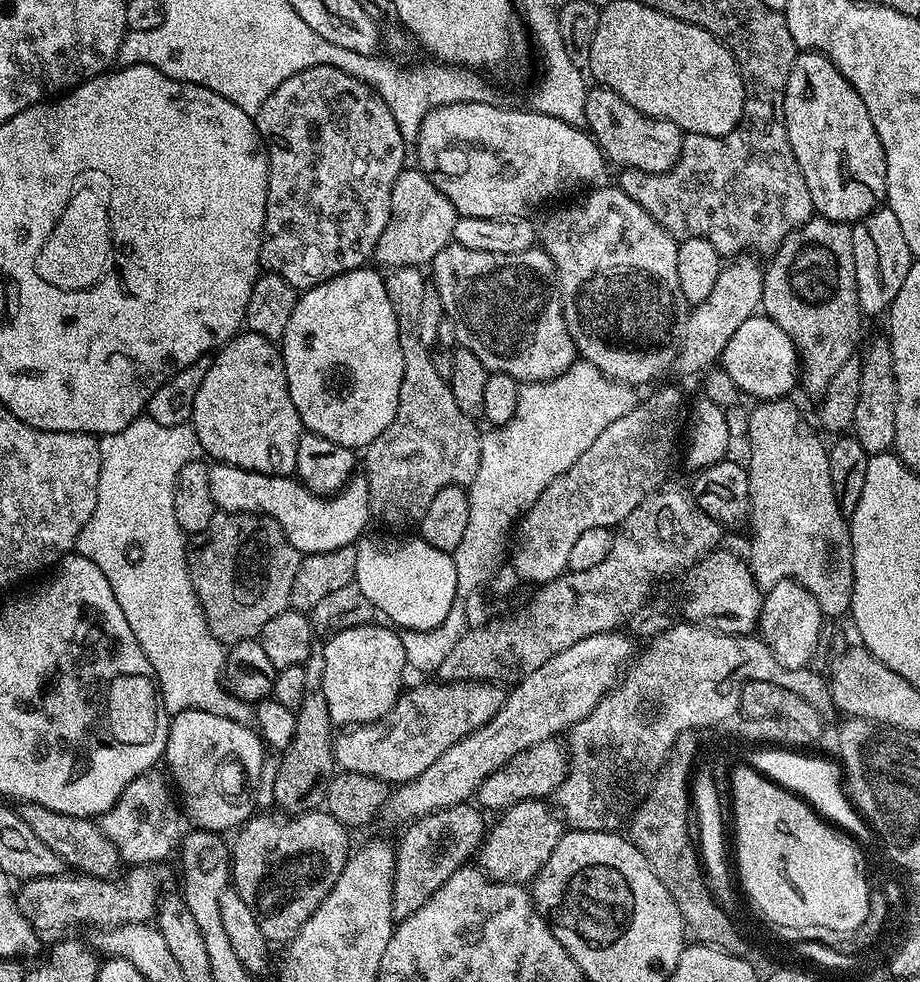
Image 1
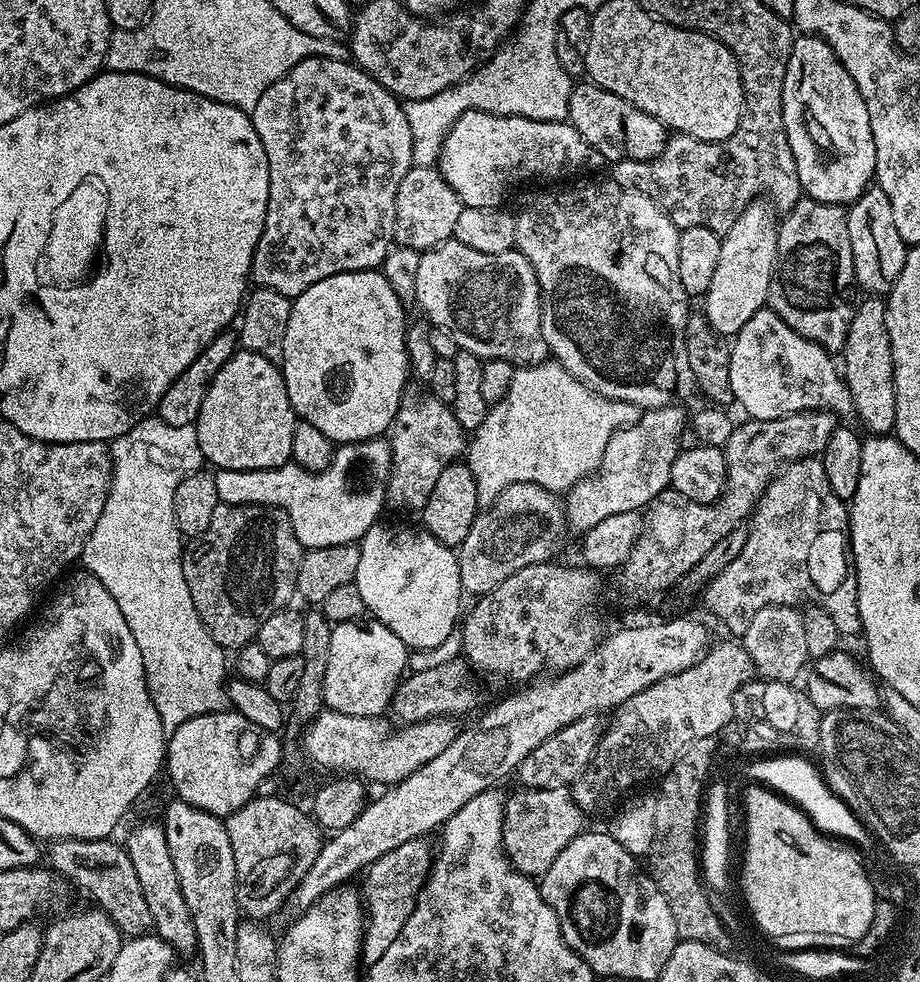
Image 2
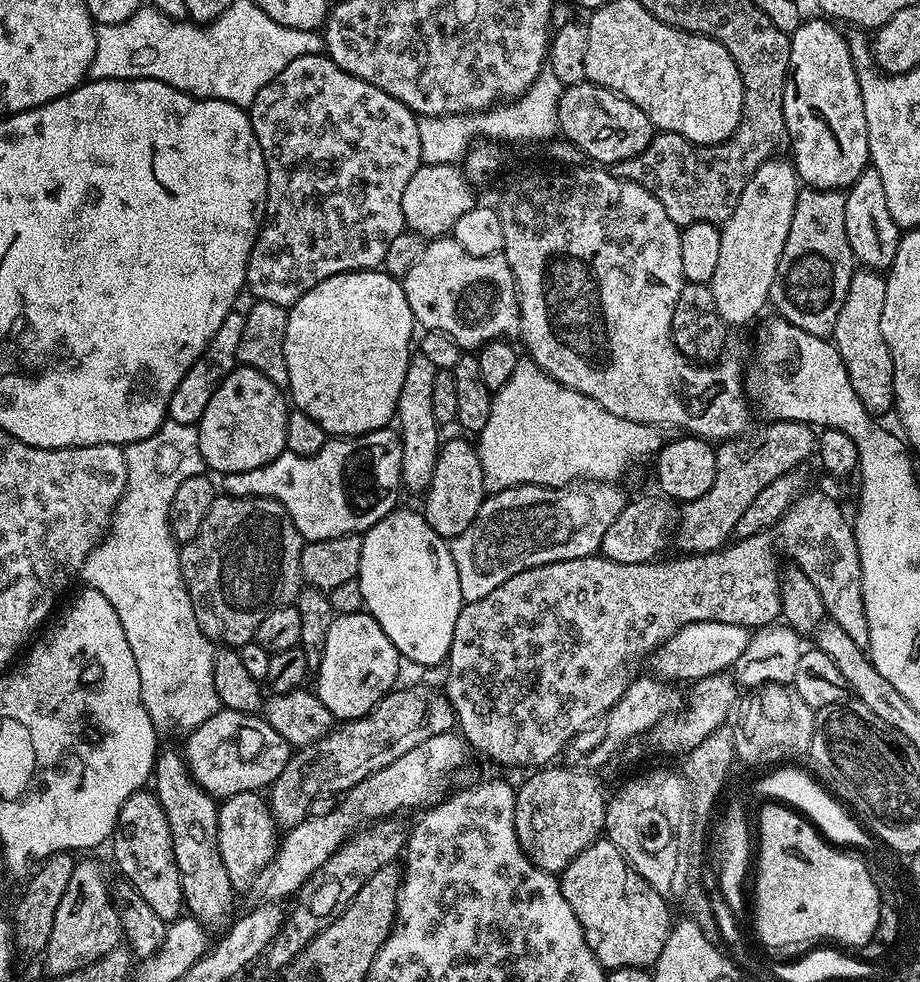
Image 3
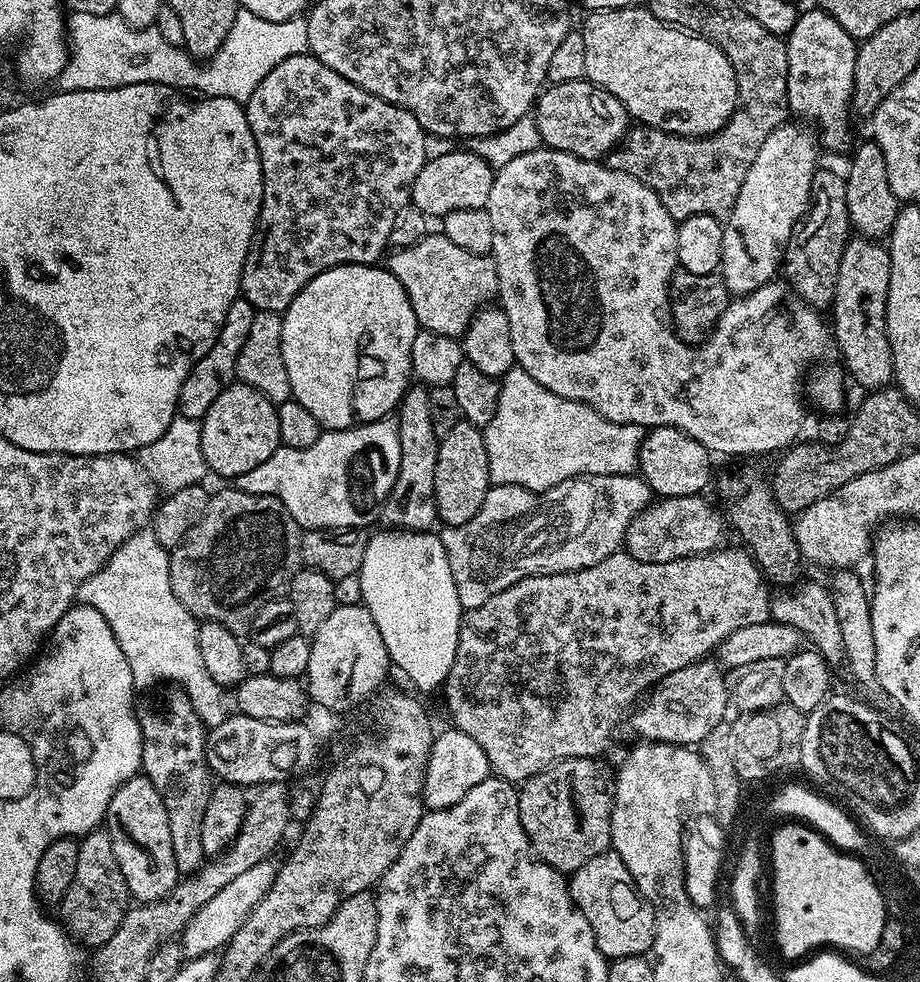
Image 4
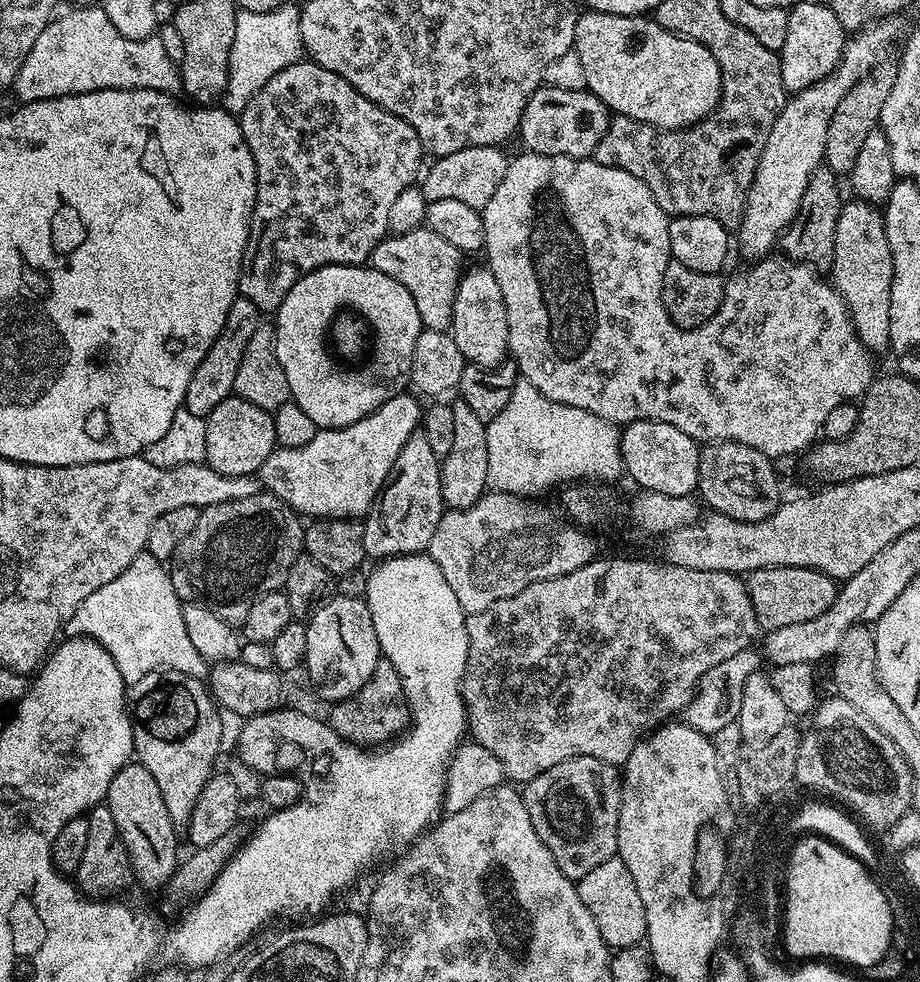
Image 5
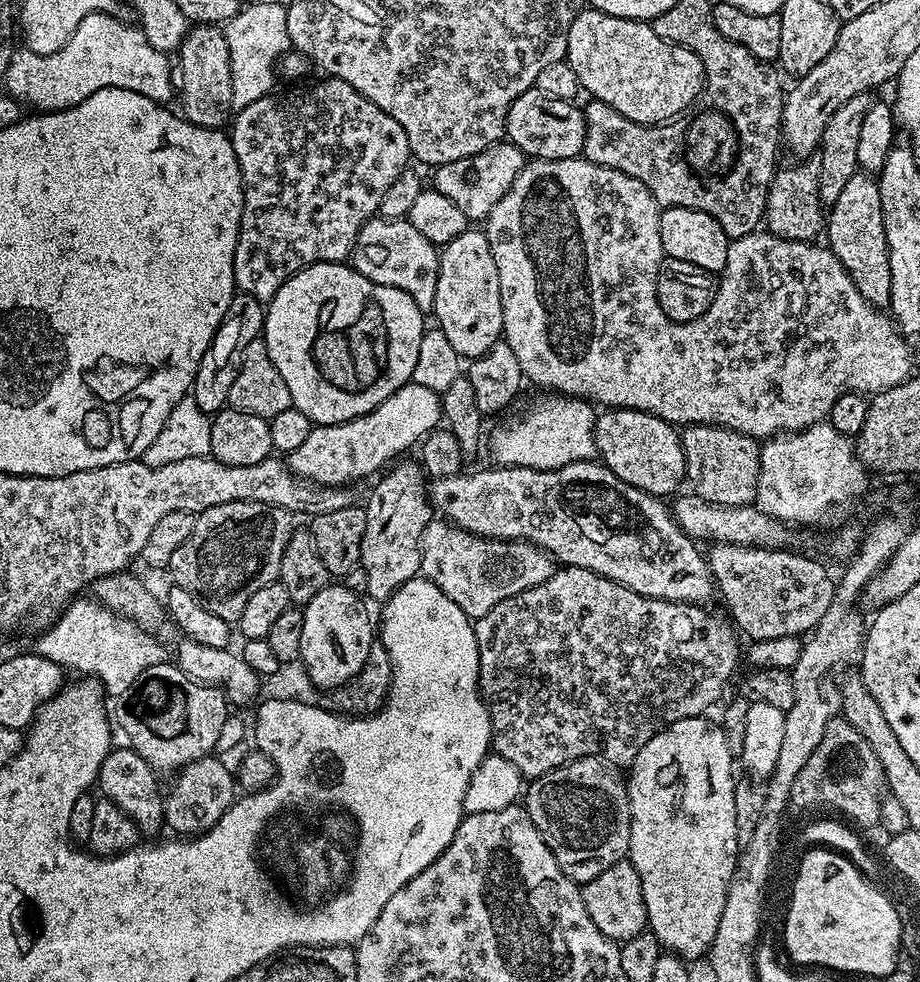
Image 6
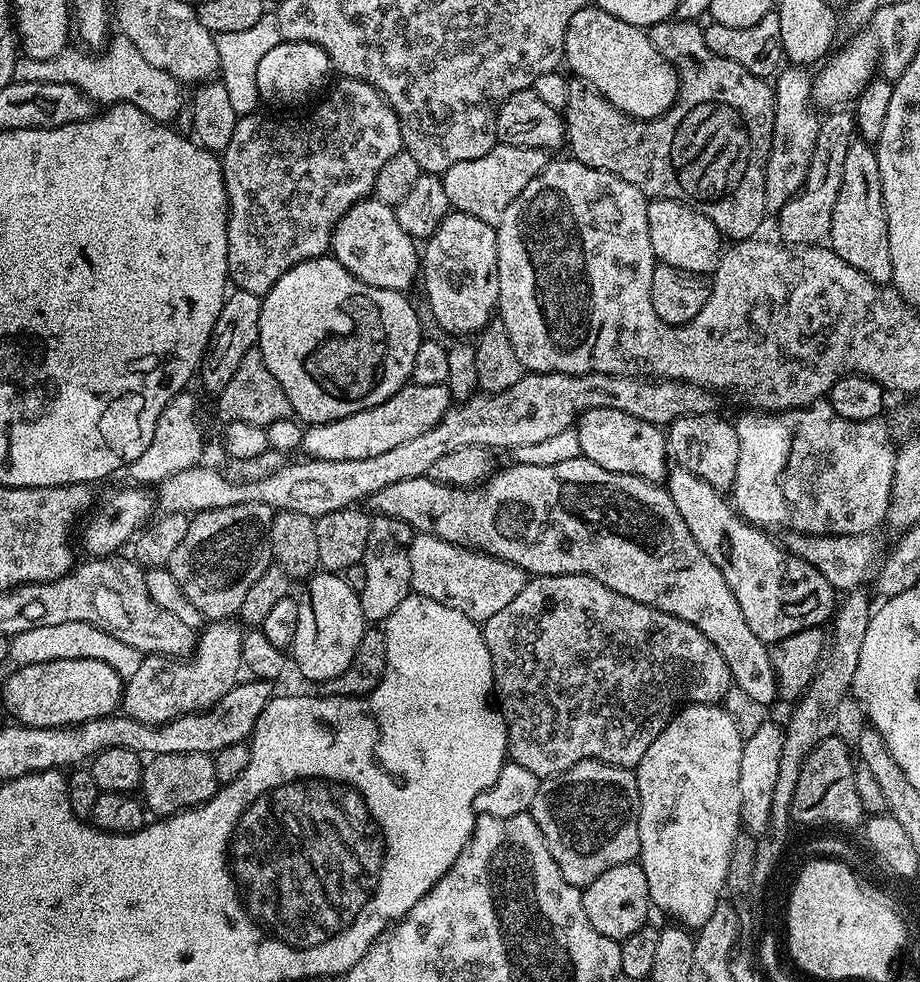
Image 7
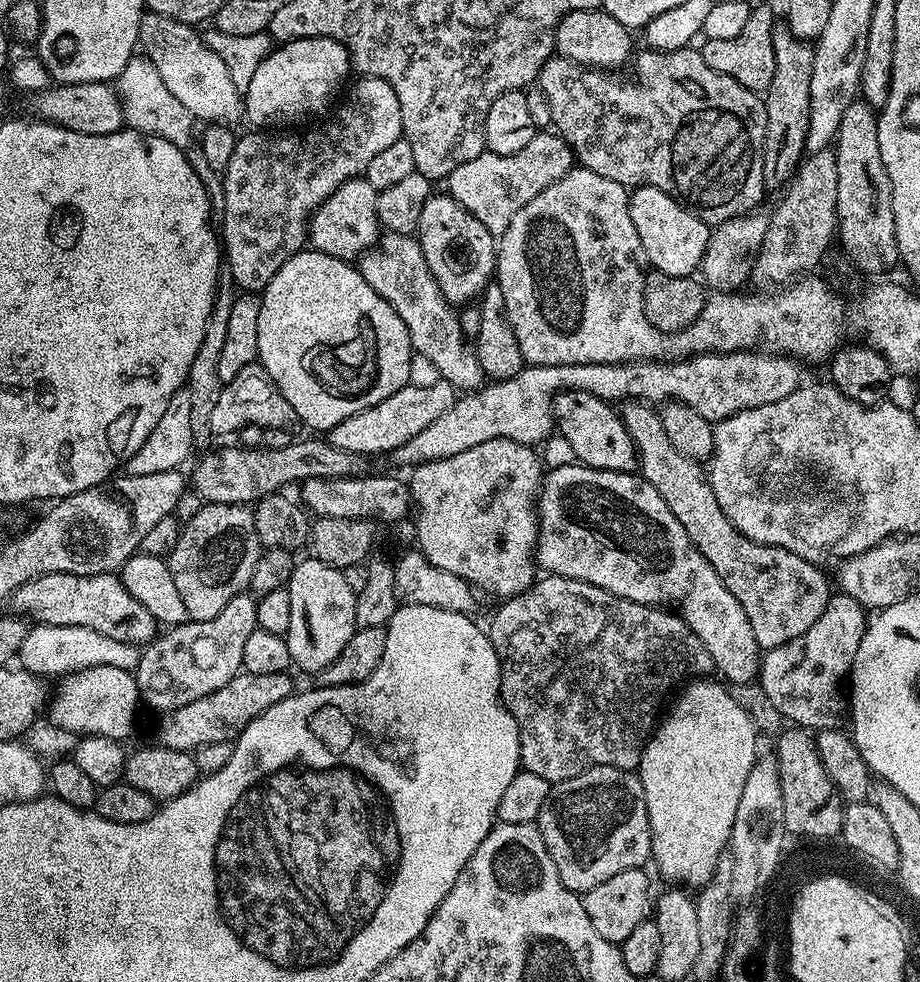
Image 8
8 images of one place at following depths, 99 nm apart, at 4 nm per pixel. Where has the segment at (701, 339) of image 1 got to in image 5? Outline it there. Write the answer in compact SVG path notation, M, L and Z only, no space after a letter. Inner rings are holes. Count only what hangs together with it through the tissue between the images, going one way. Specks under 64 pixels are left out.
M899 15L885 16L883 20L877 20L874 24L867 24L865 28L853 31L845 39L844 49L840 55L838 66L826 78L814 82L806 90L789 95L784 101L784 109L778 114L774 126L770 130L770 138L766 138L766 146L762 150L762 158L756 167L756 173L752 179L752 185L748 191L748 197L744 203L744 217L740 220L738 235L740 235L740 252L745 256L745 261L755 262L767 257L777 247L782 233L800 213L802 198L806 194L806 186L816 169L824 164L824 151L826 150L826 130L830 130L830 118L834 110L838 110L838 102L863 76L870 74L870 70L879 64L884 52L896 39L901 39L900 31L904 24Z

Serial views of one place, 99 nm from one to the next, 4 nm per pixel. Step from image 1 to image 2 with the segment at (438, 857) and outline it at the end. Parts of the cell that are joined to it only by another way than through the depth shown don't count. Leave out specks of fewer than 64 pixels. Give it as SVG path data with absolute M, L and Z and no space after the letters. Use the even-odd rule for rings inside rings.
M424 838L402 842L402 846L390 850L390 854L382 854L382 858L378 858L366 869L363 877L364 888L362 887L362 899L366 909L362 949L365 965L378 962L378 958L382 958L382 954L386 954L387 948L394 943L394 938L402 934L402 926L406 926L406 918L410 918L432 870L434 848L428 842Z

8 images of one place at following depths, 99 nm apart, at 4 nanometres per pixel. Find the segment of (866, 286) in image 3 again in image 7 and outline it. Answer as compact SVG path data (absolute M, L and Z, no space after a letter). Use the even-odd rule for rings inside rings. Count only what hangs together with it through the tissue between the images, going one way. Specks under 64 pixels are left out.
M859 138L853 140L850 151L846 153L846 166L842 170L842 190L838 190L838 202L834 202L834 218L830 222L828 240L832 251L854 270L862 270L875 284L885 286L892 284L892 263L890 262L890 238L888 237L888 223L886 210L882 202L882 174L878 174L878 158L876 149L867 140Z

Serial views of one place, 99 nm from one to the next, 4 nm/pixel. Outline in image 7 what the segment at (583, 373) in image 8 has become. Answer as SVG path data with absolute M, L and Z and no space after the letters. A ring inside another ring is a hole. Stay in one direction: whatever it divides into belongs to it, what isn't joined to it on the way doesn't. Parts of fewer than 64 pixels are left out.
M533 372L526 374L518 382L514 382L514 386L510 386L510 390L502 390L501 392L489 392L487 394L475 394L469 397L463 403L457 403L455 406L449 408L446 415L440 419L434 426L430 426L430 430L426 430L426 434L418 434L418 438L410 438L410 442L402 442L399 446L393 446L391 450L386 450L382 454L376 455L375 458L354 458L353 460L313 460L311 458L303 458L298 464L292 462L285 463L284 467L279 468L274 474L270 474L261 480L250 480L241 482L229 478L223 471L220 472L216 468L204 468L205 466L197 466L190 470L182 470L178 474L174 474L161 481L155 489L154 496L158 501L158 508L161 513L165 512L186 512L195 514L198 512L205 512L208 508L221 508L222 506L234 506L235 504L265 504L270 506L273 510L285 512L286 510L294 510L298 514L306 514L310 517L318 517L322 514L330 514L334 510L342 510L343 508L350 508L359 505L359 500L370 498L382 490L385 486L394 486L394 482L403 482L405 478L418 478L419 476L429 475L434 466L434 462L438 462L438 458L442 458L442 454L448 454L450 450L462 450L462 446L482 446L489 450L497 450L496 448L509 448L515 450L522 446L534 446L534 442L542 442L545 438L552 438L554 434L562 434L562 430L573 427L576 421L579 420L580 415L586 410L622 410L622 414L630 414L634 418L642 418L642 422L650 422L657 426L667 426L673 420L682 418L683 416L693 416L694 414L712 414L717 411L716 400L717 397L713 395L709 389L700 388L697 384L687 384L681 380L657 380L655 378L641 378L639 376L615 376L614 374L598 374L591 372L590 374L578 374L571 376L570 374L562 374L561 372Z

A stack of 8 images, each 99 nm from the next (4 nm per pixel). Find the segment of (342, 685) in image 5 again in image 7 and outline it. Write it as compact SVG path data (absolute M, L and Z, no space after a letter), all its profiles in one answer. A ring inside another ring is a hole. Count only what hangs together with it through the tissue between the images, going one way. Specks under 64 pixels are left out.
M320 570L308 577L306 587L308 596L299 597L298 626L294 630L290 656L305 681L323 682L338 678L338 674L350 666L350 658L354 658L354 650L358 650L358 642L362 642L366 621L359 592L346 586L343 575Z

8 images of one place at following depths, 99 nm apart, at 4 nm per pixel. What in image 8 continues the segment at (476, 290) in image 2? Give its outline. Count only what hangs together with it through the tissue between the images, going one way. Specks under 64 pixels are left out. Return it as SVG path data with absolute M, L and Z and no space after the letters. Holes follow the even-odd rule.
M363 178L347 180L326 202L316 207L308 221L307 243L317 252L325 252L340 260L355 261L379 241L382 235L380 220L376 217L376 188Z

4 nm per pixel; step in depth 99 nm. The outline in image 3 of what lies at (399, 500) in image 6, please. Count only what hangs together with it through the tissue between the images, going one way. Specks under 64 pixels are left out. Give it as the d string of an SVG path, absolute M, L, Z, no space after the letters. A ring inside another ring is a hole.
M417 351L409 355L406 366L406 382L402 382L402 394L398 394L398 406L394 417L400 433L400 445L402 446L402 470L400 471L400 483L405 489L424 494L431 484L431 476L434 474L436 459L439 456L442 435L441 425L434 418L433 391L434 378L438 369L424 353Z

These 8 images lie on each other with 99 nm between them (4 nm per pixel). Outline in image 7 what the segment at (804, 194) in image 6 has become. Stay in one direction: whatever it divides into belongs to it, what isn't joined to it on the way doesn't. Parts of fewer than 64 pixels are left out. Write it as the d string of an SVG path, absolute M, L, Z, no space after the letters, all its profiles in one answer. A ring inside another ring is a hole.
M804 66L781 67L774 77L774 134L764 171L764 207L772 214L779 214L786 202L793 200L804 187L810 158L814 158L814 142L818 138L821 117L814 111L812 102L813 79L813 73Z

